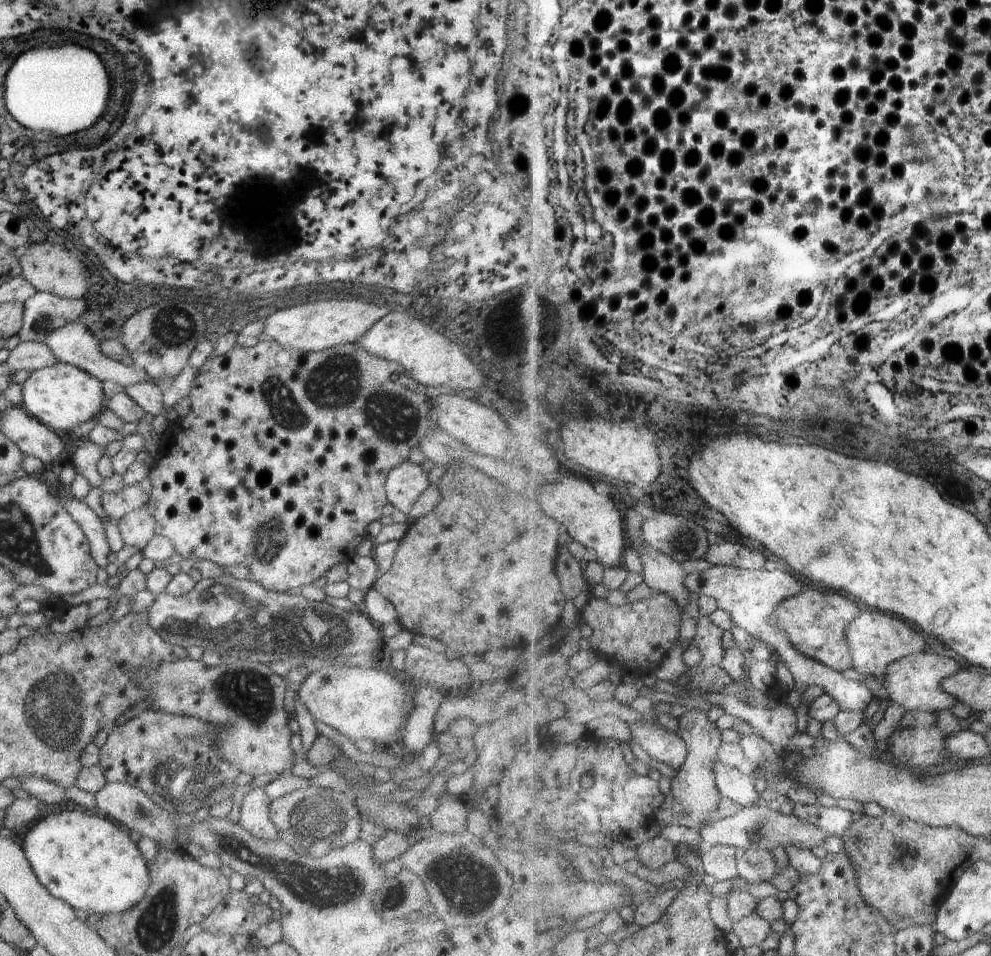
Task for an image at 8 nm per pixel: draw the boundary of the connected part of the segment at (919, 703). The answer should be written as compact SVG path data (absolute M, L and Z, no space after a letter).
M924 652L920 656L908 656L890 664L890 670L883 679L889 698L894 703L901 704L906 711L932 710L932 712L945 711L960 702L958 696L945 690L945 680L962 672L962 665L955 659L938 654Z

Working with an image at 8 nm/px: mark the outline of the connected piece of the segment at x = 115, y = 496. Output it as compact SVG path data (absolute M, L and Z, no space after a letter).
M139 484L125 486L114 493L104 492L100 497L100 504L105 516L117 521L128 512L140 510L148 502L149 495L142 490Z

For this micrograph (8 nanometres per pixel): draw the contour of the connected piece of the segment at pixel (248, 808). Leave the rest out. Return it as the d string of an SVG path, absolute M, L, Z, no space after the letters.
M256 783L244 794L242 803L239 805L239 823L256 838L276 840L280 836L276 825L269 816L271 800L262 789L262 783Z

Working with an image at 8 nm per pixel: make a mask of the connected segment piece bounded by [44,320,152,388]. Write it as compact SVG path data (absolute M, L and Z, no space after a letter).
M76 320L76 322L68 322L64 324L62 328L56 328L52 332L46 334L46 340L44 343L50 350L52 354L56 356L56 359L64 364L69 364L75 366L76 368L81 368L86 371L90 376L98 378L98 380L111 380L116 384L126 388L126 386L132 386L132 384L138 384L138 382L148 382L152 381L151 376L148 376L146 371L138 371L137 366L124 366L120 362L116 362L107 356L104 356L100 352L99 340L84 326L83 320Z

